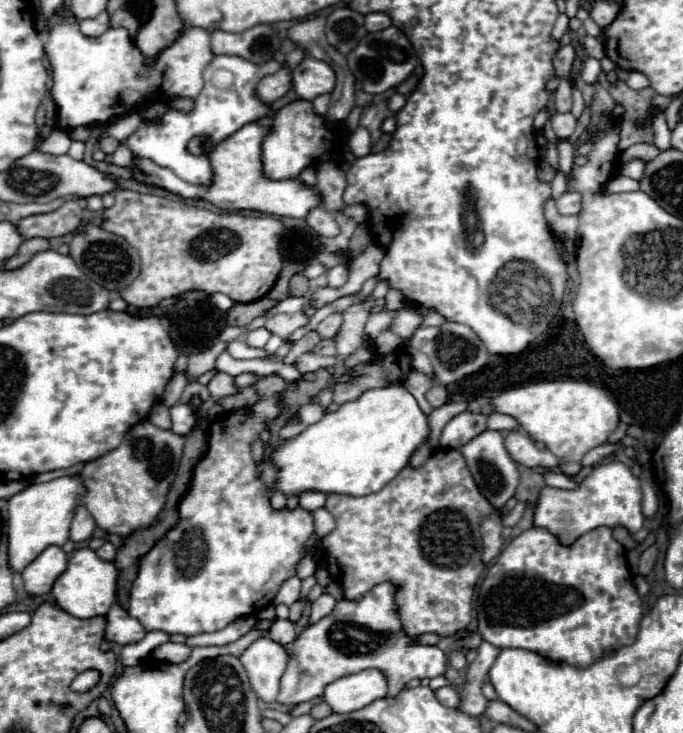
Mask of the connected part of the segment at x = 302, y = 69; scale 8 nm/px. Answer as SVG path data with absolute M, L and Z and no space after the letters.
M305 56L291 70L291 86L303 100L313 100L319 94L331 92L335 86L335 74L323 60L313 60Z

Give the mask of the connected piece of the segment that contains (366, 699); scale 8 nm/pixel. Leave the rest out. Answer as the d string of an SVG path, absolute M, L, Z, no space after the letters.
M361 670L357 674L349 674L337 678L335 682L325 686L323 702L331 706L331 712L345 714L365 708L377 698L387 694L387 684L381 672L377 670Z

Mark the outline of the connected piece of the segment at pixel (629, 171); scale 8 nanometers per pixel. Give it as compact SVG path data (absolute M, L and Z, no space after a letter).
M633 158L633 160L629 160L627 164L623 164L623 166L621 166L619 174L623 174L623 176L629 176L629 178L635 178L635 180L639 180L639 178L643 176L643 170L645 170L645 162L643 162L641 158Z

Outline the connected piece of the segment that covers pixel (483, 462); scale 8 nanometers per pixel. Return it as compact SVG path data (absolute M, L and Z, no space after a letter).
M485 430L479 436L475 436L473 440L469 440L465 446L459 448L461 454L465 454L465 462L479 486L479 490L483 492L483 496L495 506L501 508L507 504L507 500L515 494L517 482L519 482L519 472L517 472L517 464L511 460L511 456L505 450L503 444L503 434L497 430Z

